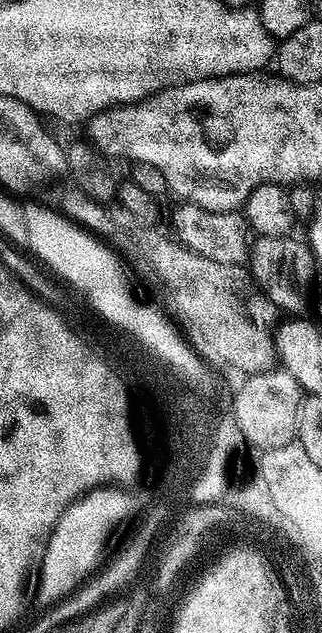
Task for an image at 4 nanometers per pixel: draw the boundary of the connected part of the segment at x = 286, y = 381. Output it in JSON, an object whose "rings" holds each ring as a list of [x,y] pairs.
{"rings":[[[285,369],[246,377],[240,384],[231,412],[235,415],[239,433],[244,441],[267,451],[290,445],[297,437],[297,417],[303,391],[301,385]]]}

